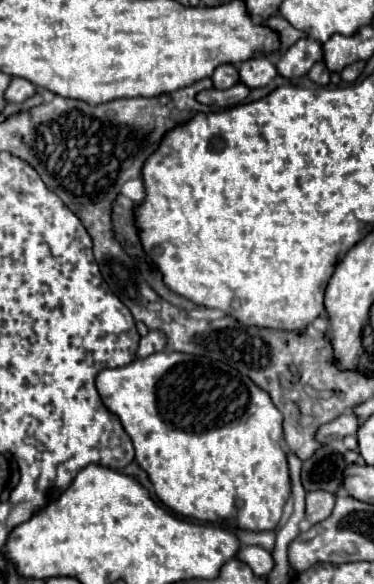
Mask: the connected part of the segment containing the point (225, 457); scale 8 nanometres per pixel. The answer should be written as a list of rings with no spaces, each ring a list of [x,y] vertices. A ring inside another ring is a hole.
[[[160,351],[160,353],[154,353],[144,359],[134,359],[126,367],[100,371],[100,375],[96,377],[96,389],[98,389],[98,395],[100,395],[102,403],[106,405],[106,409],[120,419],[124,431],[130,435],[134,449],[136,449],[136,461],[148,473],[148,479],[154,485],[156,497],[164,505],[168,505],[174,513],[190,517],[190,519],[206,521],[206,523],[218,523],[218,525],[226,525],[226,521],[236,519],[236,525],[244,531],[274,531],[278,527],[284,505],[286,505],[286,501],[290,497],[290,489],[292,489],[286,453],[280,447],[282,413],[274,407],[274,403],[270,401],[270,395],[266,391],[262,391],[260,387],[256,387],[248,377],[240,375],[236,369],[228,367],[222,361],[212,361],[206,357],[196,357],[196,355],[176,353],[176,351]]]

